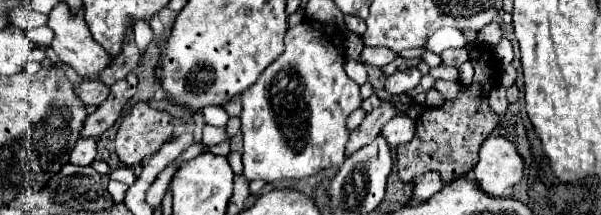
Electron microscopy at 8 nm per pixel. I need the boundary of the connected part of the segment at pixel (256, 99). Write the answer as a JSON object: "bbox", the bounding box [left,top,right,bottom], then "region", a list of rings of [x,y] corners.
{"bbox":[239,19,361,183],"region":[[[311,19],[289,27],[281,57],[241,93],[243,109],[239,117],[245,137],[243,173],[249,181],[263,179],[273,183],[279,179],[303,179],[321,169],[343,165],[345,143],[349,139],[345,119],[361,105],[361,95],[359,85],[343,69],[345,53],[339,47],[343,46],[342,38],[339,29]]]}

